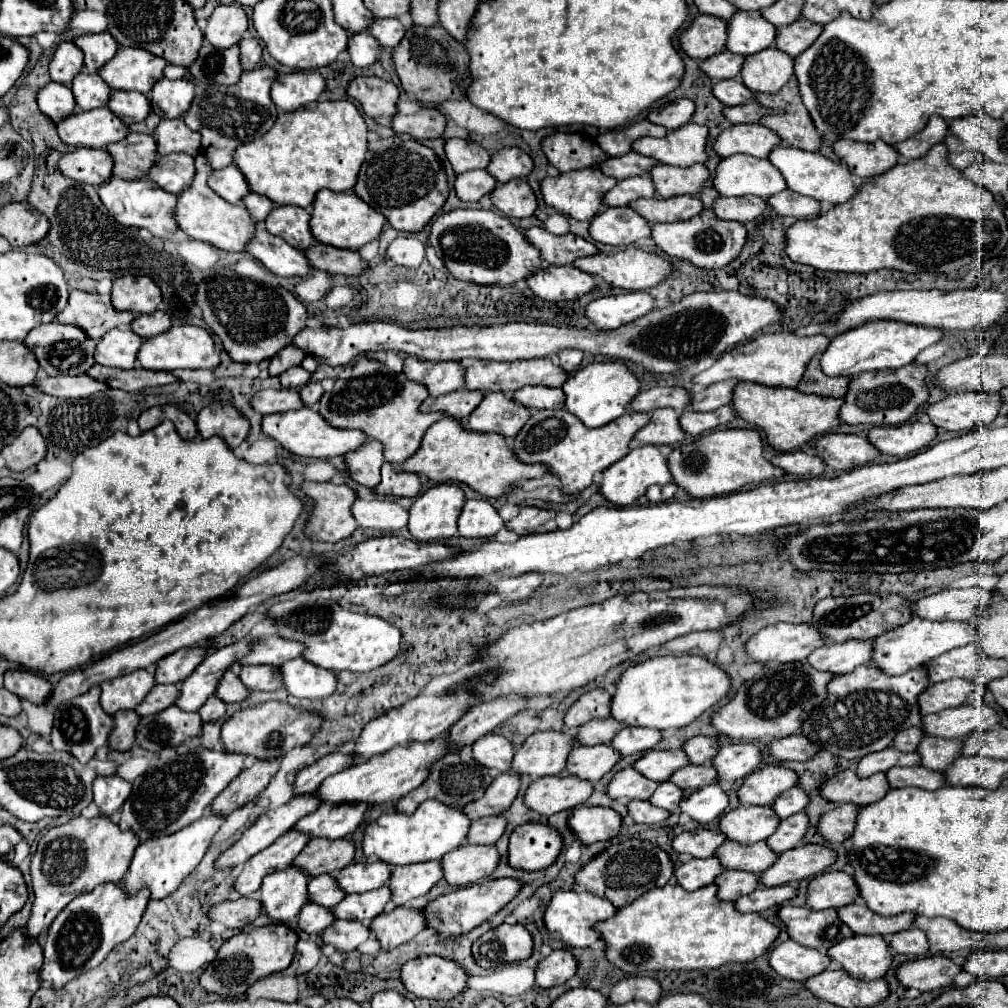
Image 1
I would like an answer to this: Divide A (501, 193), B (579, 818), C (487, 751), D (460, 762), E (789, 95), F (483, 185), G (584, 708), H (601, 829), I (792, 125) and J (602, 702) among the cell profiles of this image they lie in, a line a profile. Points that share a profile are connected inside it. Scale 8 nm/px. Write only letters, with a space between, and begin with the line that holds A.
A
B H
C
D
E I
F
G J

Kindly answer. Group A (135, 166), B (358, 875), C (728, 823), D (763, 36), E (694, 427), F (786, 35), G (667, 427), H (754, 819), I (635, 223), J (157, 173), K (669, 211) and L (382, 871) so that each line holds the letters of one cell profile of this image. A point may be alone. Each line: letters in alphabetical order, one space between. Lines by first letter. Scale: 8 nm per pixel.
A
B L
C H
D
E
F
G
I
J
K

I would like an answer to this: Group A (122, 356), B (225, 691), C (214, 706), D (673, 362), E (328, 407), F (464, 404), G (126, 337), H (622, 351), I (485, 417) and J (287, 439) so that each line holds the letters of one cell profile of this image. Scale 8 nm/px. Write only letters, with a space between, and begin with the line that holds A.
A G
B
C
D H
E
F
I
J

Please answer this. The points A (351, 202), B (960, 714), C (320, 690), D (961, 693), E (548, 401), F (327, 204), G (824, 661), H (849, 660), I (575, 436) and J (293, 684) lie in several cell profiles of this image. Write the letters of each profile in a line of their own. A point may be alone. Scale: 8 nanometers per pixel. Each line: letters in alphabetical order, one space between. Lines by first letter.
A F
B
C J
D
E
G H
I

